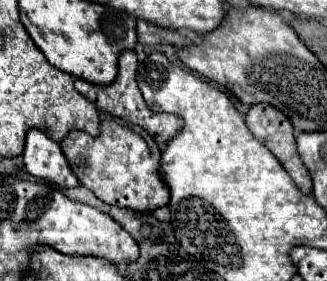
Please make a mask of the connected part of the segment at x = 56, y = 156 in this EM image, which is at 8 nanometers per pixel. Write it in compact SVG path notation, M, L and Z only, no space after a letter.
M31 128L27 132L23 160L25 160L25 168L29 170L29 174L37 178L49 180L61 188L79 186L79 180L73 174L59 144L53 142L49 136L45 136L37 128Z

